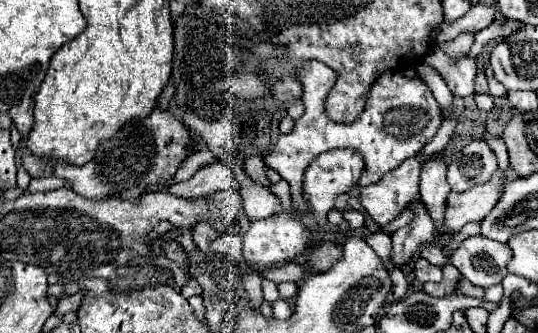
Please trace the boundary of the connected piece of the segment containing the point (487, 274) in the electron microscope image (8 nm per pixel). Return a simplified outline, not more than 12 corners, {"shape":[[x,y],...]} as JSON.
{"shape":[[475,235],[449,261],[485,289],[507,275],[511,249]]}

